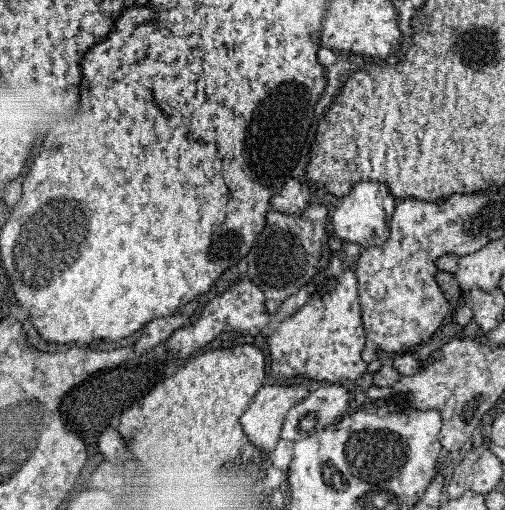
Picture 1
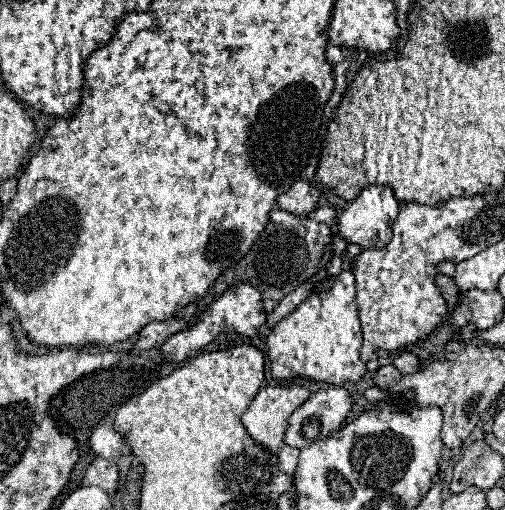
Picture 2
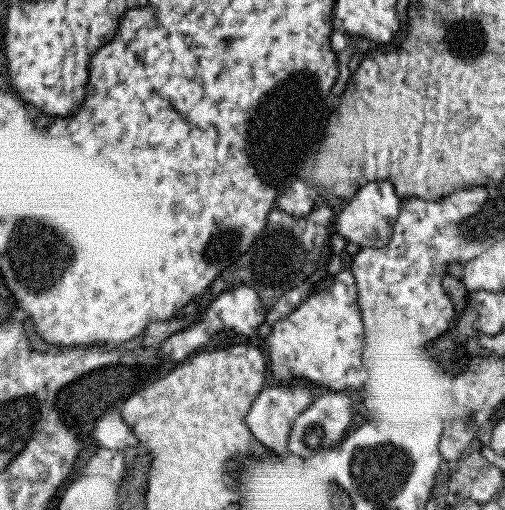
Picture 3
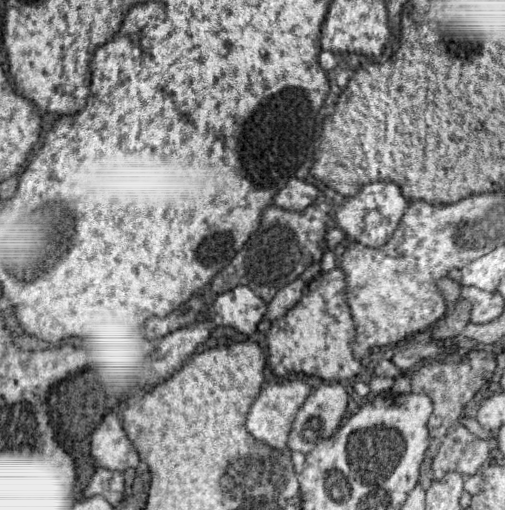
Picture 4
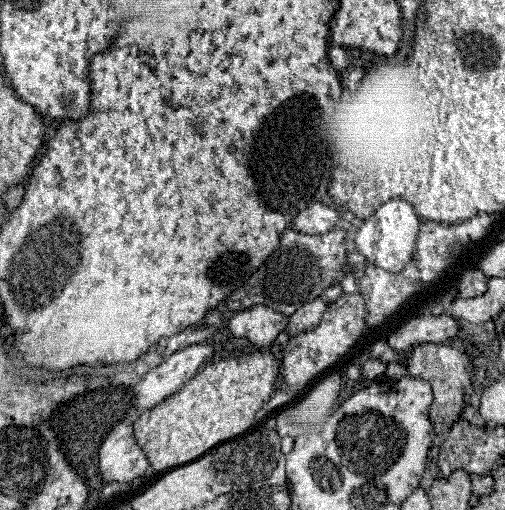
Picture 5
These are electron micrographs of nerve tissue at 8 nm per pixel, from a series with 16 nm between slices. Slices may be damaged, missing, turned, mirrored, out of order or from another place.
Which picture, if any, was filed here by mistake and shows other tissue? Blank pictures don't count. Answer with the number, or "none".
none

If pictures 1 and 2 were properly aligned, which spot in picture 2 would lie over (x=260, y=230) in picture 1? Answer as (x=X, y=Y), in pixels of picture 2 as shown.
(x=262, y=228)

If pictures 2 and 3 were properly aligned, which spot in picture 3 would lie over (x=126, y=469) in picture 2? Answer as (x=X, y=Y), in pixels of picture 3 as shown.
(x=132, y=459)

